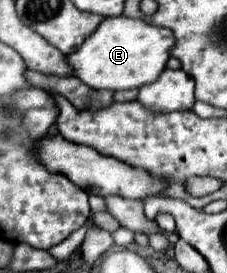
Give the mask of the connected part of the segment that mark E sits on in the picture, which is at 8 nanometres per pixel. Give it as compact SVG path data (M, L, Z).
M118 16L100 22L98 30L72 54L66 56L72 76L80 78L86 86L96 90L130 90L158 80L170 58L174 36L168 28L152 26L142 20Z

